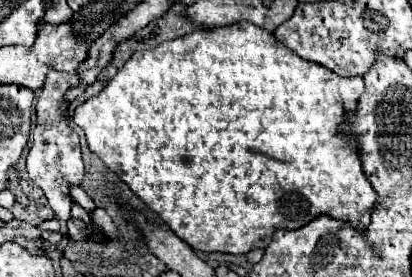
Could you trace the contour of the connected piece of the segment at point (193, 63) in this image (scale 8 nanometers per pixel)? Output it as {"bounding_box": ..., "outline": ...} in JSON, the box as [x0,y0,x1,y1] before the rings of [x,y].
{"bounding_box":[72,22,376,254],"outline":[[[238,22],[238,24],[222,26],[222,28],[196,30],[194,34],[166,40],[154,50],[132,54],[132,58],[124,64],[124,68],[118,70],[118,74],[106,84],[106,88],[98,96],[88,98],[74,110],[72,120],[76,126],[84,130],[88,148],[114,174],[118,174],[118,178],[126,182],[130,190],[136,196],[140,196],[148,204],[148,208],[154,210],[178,238],[182,238],[194,250],[246,254],[252,248],[266,248],[276,230],[302,228],[304,224],[314,220],[314,216],[318,214],[330,214],[332,218],[346,220],[358,230],[364,230],[368,226],[372,204],[376,200],[376,192],[362,172],[358,148],[352,148],[340,136],[346,114],[356,106],[356,100],[362,94],[362,90],[364,90],[362,76],[342,78],[320,64],[298,58],[292,50],[282,46],[272,36],[272,32],[264,30],[262,26],[256,26],[252,22]]]}

